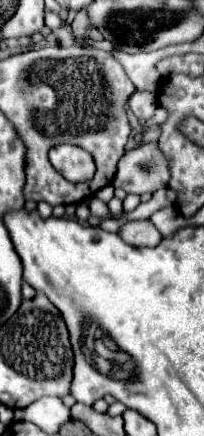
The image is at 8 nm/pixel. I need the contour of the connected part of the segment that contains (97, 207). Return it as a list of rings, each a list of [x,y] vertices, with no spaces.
[[[93,197],[89,205],[89,208],[90,208],[91,214],[101,219],[109,219],[109,218],[119,219],[124,215],[124,212],[122,212],[119,215],[110,216],[107,204],[97,197]]]

